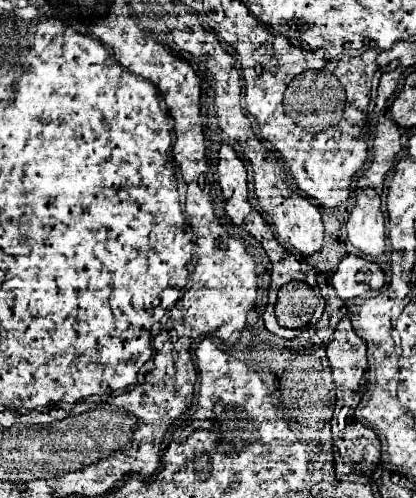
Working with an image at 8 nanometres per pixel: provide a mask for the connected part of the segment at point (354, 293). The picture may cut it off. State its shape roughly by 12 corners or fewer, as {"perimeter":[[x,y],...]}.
{"perimeter":[[346,255],[332,275],[340,299],[380,289],[384,271],[374,261]]}

